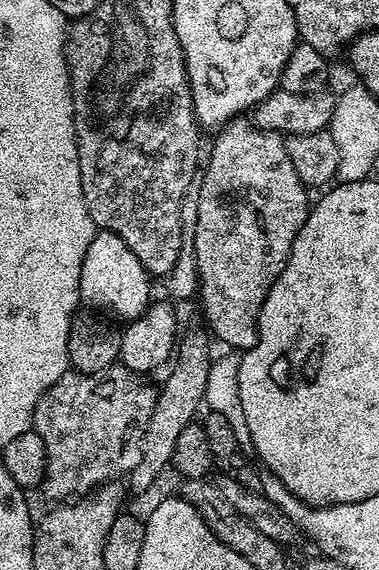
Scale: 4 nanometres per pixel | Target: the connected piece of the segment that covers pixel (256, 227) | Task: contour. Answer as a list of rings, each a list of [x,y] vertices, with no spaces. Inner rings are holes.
[[[233,119],[215,134],[216,142],[212,145],[212,154],[208,157],[208,166],[205,169],[203,166],[202,176],[198,181],[200,194],[196,197],[196,234],[190,237],[190,245],[192,241],[192,248],[190,249],[194,254],[198,275],[200,276],[198,302],[200,301],[201,307],[204,308],[204,317],[208,320],[209,325],[207,325],[207,328],[213,338],[225,340],[234,351],[250,350],[254,347],[256,340],[260,338],[262,303],[266,299],[270,287],[274,287],[278,275],[282,275],[282,271],[290,259],[294,239],[302,231],[302,223],[306,223],[310,208],[310,200],[308,201],[309,190],[302,183],[302,179],[298,179],[298,171],[294,171],[294,163],[290,163],[290,155],[284,146],[285,138],[279,133],[273,133],[270,129],[261,129],[259,125],[251,120],[248,120],[249,122],[244,120],[248,119]]]

